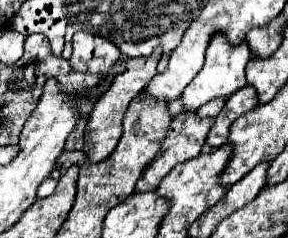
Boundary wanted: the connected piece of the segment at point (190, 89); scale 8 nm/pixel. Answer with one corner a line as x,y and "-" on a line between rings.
223,35
213,37
211,45
207,47
207,57
205,57
203,69
195,75
195,79
187,85
187,89
181,95
183,107
187,111
195,111
195,109
199,109
201,105
205,105
211,99
227,99
235,91
245,87
247,85
247,81
245,81
245,65
249,61
251,61
251,51
249,51
247,43
241,43
241,45
233,47
233,45
229,45
225,41

